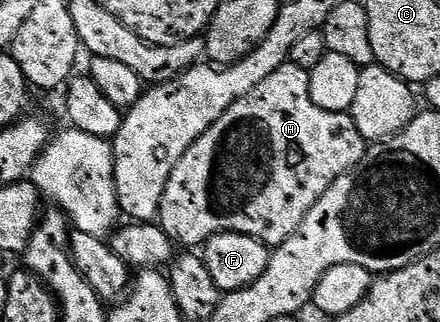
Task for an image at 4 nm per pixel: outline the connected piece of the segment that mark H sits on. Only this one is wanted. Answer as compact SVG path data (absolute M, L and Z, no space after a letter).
M288 62L284 66L280 66L280 70L268 74L268 78L264 78L264 82L260 82L260 86L256 86L256 90L248 90L248 94L244 98L240 98L232 106L228 106L226 113L187 150L184 158L180 158L180 162L176 162L176 166L168 178L168 186L164 190L157 223L166 231L170 240L179 245L186 244L182 246L205 245L207 240L211 240L213 236L219 236L221 232L239 232L245 236L256 238L267 246L283 244L298 229L300 222L304 222L308 210L312 210L312 206L316 206L316 202L320 202L322 195L341 176L357 168L362 159L366 157L367 147L368 142L360 134L360 130L356 130L356 122L351 118L350 113L320 110L320 106L316 106L316 102L312 102L310 97L310 73L305 72L300 66Z

